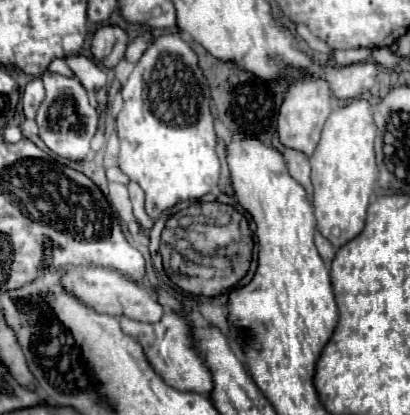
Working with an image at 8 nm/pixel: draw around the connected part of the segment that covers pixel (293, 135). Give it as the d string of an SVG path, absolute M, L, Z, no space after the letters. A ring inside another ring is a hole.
M312 77L294 79L278 111L278 133L280 133L282 145L298 149L306 155L312 155L318 145L324 121L332 111L332 105L334 105L334 97L330 93L330 85L326 79L318 79L318 77L316 79Z

